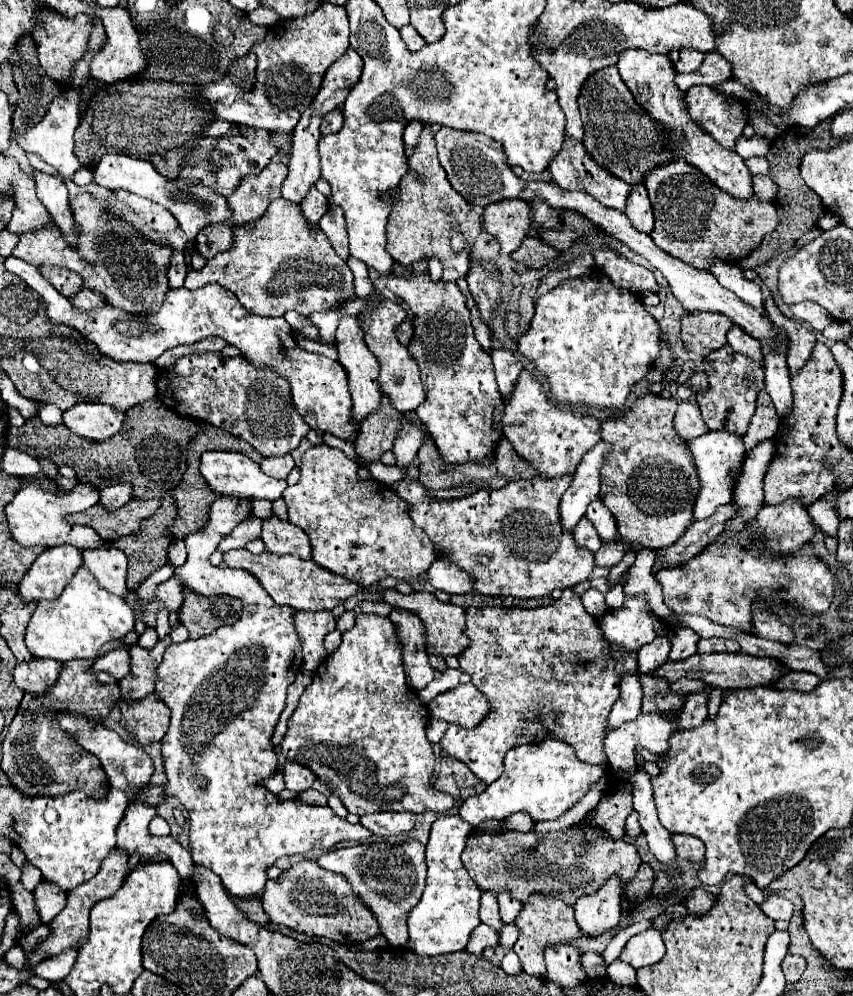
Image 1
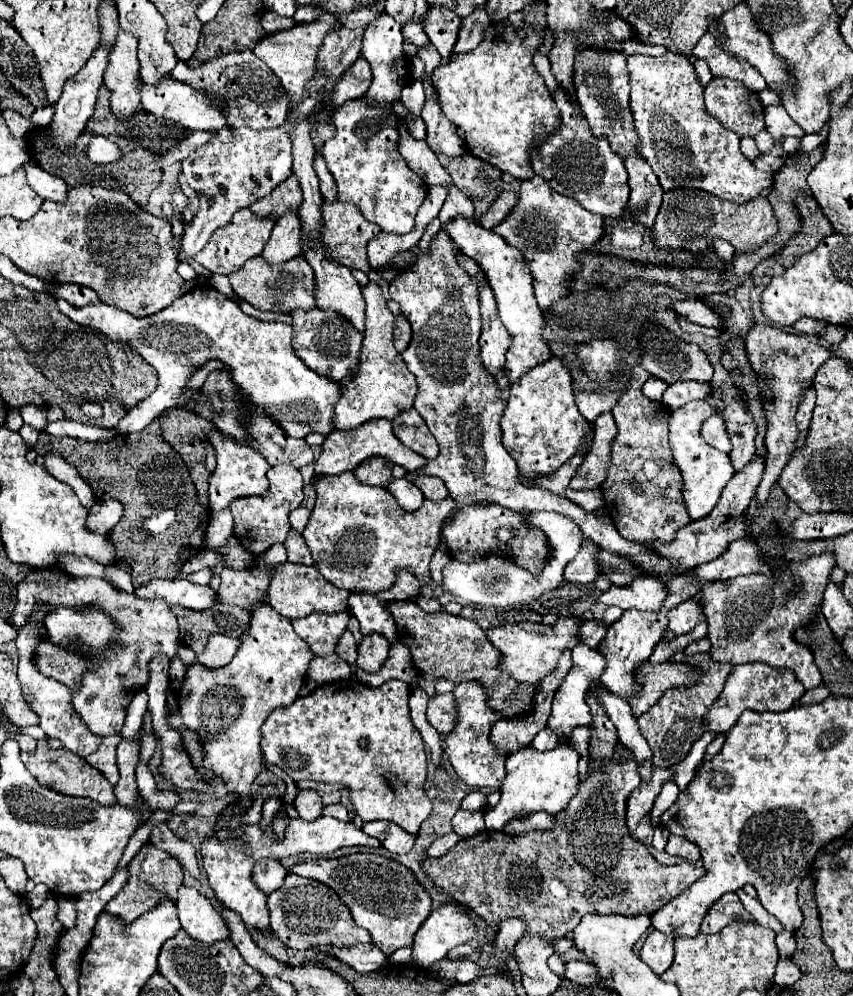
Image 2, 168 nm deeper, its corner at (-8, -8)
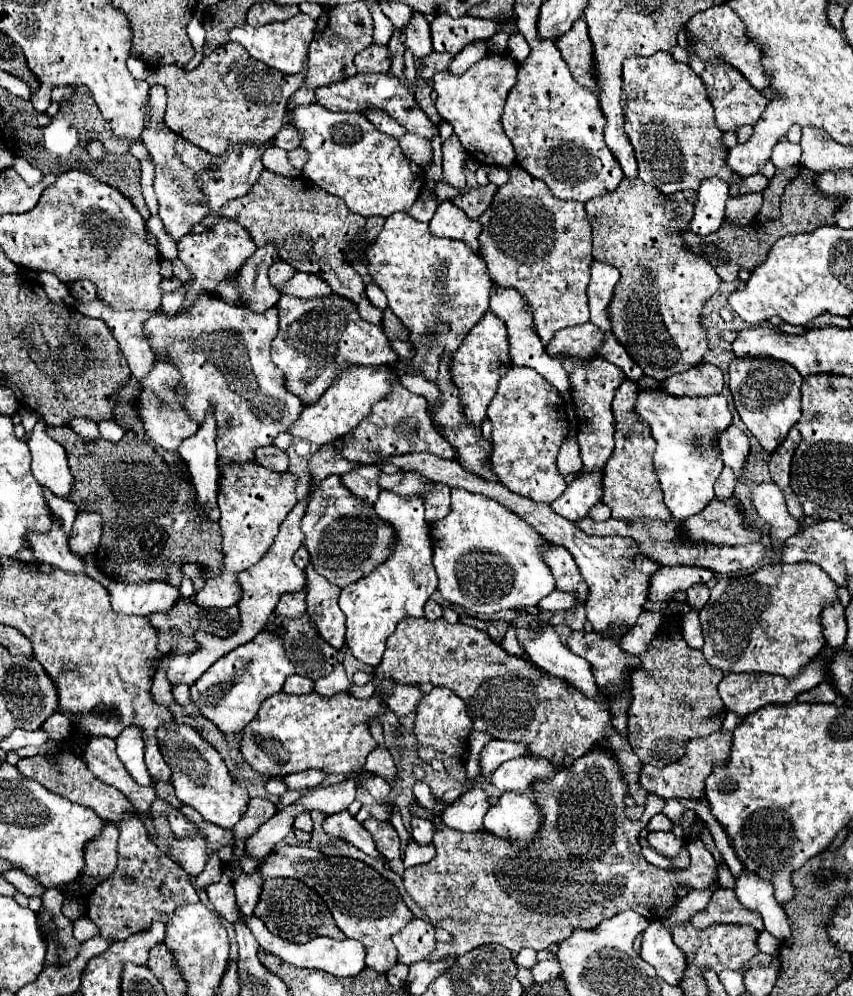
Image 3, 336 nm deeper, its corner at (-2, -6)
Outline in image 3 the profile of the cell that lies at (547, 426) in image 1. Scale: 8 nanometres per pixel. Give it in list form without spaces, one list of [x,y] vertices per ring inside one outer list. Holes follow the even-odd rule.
[[[512,366],[508,370],[508,374],[504,374],[504,378],[500,380],[496,396],[492,398],[492,402],[488,406],[488,418],[492,420],[492,426],[494,426],[494,430],[492,430],[492,444],[494,444],[492,464],[494,464],[494,472],[498,474],[500,482],[508,490],[522,494],[534,502],[550,504],[554,498],[558,498],[566,490],[566,480],[560,476],[560,472],[556,468],[556,456],[558,456],[562,442],[568,436],[568,416],[566,416],[566,408],[564,408],[564,400],[562,400],[560,392],[536,370]]]

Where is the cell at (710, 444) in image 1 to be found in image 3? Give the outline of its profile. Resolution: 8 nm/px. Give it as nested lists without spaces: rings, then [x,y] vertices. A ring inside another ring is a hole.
[[[658,388],[638,394],[636,412],[650,424],[652,436],[658,442],[654,454],[654,466],[664,492],[664,504],[668,506],[668,510],[676,520],[684,520],[688,516],[698,514],[714,498],[714,482],[722,470],[722,460],[714,436],[704,434],[706,420],[698,420],[698,416],[696,420],[692,420],[692,416],[688,416],[686,412],[716,412],[714,414],[718,420],[716,428],[720,428],[720,420],[726,426],[726,412],[730,412],[726,398],[722,394],[708,398],[676,397],[664,394]]]

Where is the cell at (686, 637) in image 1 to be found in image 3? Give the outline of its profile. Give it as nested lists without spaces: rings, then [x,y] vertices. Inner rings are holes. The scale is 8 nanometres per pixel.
[[[690,610],[688,614],[682,616],[682,636],[690,648],[702,648],[704,636],[702,636],[702,628],[698,622],[698,612]]]

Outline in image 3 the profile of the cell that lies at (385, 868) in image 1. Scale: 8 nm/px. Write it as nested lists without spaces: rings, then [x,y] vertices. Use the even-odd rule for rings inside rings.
[[[282,846],[258,866],[264,878],[296,878],[314,888],[328,904],[338,928],[366,946],[366,966],[386,974],[396,964],[392,934],[400,932],[414,914],[404,904],[394,882],[384,878],[372,866],[344,856],[326,856],[308,846]]]

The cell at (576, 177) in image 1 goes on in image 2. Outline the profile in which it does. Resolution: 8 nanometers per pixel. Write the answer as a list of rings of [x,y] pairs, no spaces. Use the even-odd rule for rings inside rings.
[[[558,86],[552,98],[562,114],[562,124],[558,132],[552,132],[548,138],[536,140],[536,146],[530,150],[532,170],[542,176],[550,184],[550,188],[574,198],[588,212],[620,218],[630,194],[622,156],[610,150],[610,144],[604,136],[598,138],[592,134],[586,118],[578,108],[574,108],[574,100],[570,100],[570,94],[564,88]]]

